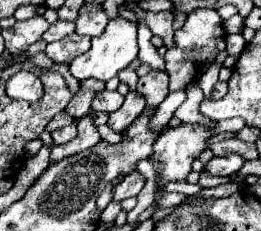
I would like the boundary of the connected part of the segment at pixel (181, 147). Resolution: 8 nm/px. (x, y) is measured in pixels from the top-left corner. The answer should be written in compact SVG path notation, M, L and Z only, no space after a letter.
M181 124L177 128L169 128L163 132L155 146L151 164L157 168L161 164L159 174L159 190L163 190L169 182L185 182L193 160L207 148L205 140L209 138L209 130L199 124Z

